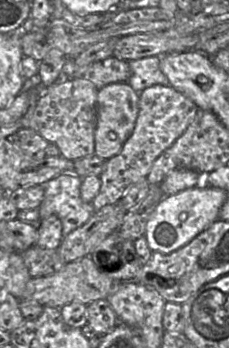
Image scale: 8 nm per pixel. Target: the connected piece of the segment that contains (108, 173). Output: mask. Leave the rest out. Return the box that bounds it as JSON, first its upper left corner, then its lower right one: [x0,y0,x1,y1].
[92,85,198,211]

